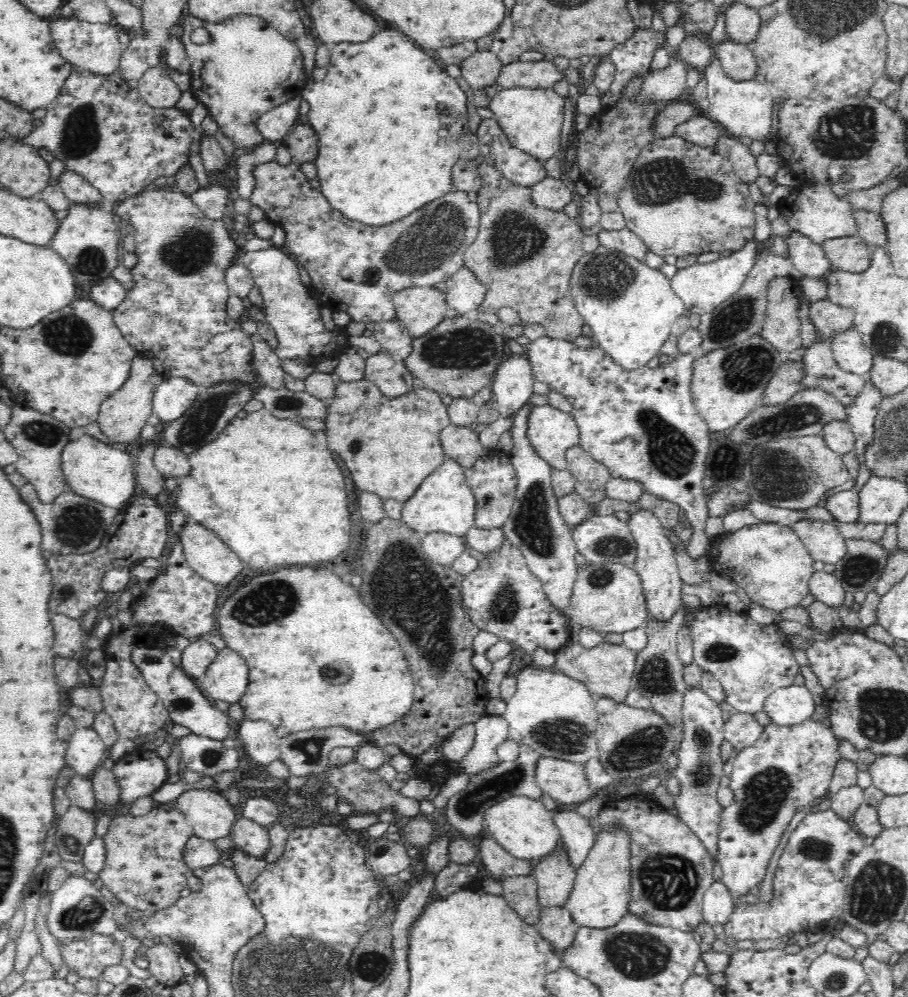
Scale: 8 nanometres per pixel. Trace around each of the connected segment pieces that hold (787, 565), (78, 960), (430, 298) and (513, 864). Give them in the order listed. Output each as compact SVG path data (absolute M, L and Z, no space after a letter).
M760 521L759 524L744 526L732 534L723 534L710 542L709 556L714 561L714 571L723 572L724 577L736 582L758 606L782 613L797 607L809 593L809 581L814 574L814 560L810 557L804 544L793 534L788 526Z
M72 875L63 882L60 888L51 892L49 911L47 912L47 928L58 944L66 971L72 970L79 976L97 978L100 981L104 968L124 962L123 945L121 942L116 944L112 938L112 934L119 926L116 918L117 912L117 908L96 887L96 883L94 884L90 878L85 876Z
M411 286L391 294L398 319L410 337L418 338L432 330L448 310L445 293L438 286Z
M482 836L477 846L477 855L485 870L496 878L525 875L531 872L528 859L521 859L503 849L492 837Z

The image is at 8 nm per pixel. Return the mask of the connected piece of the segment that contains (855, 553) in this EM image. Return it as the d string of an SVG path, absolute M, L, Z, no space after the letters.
M846 539L845 544L846 556L835 564L837 570L833 574L842 580L841 584L845 591L843 604L850 608L856 603L854 600L856 592L868 594L870 590L874 589L875 583L880 580L880 576L883 574L889 552L873 541Z

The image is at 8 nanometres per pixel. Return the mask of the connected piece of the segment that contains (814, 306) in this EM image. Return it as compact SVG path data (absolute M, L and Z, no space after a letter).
M827 296L808 303L808 318L810 318L810 322L814 324L819 339L830 340L832 337L836 336L836 334L840 334L853 326L852 309L844 308L832 302Z

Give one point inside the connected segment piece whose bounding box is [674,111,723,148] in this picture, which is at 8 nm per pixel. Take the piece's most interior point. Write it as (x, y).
(700, 130)

